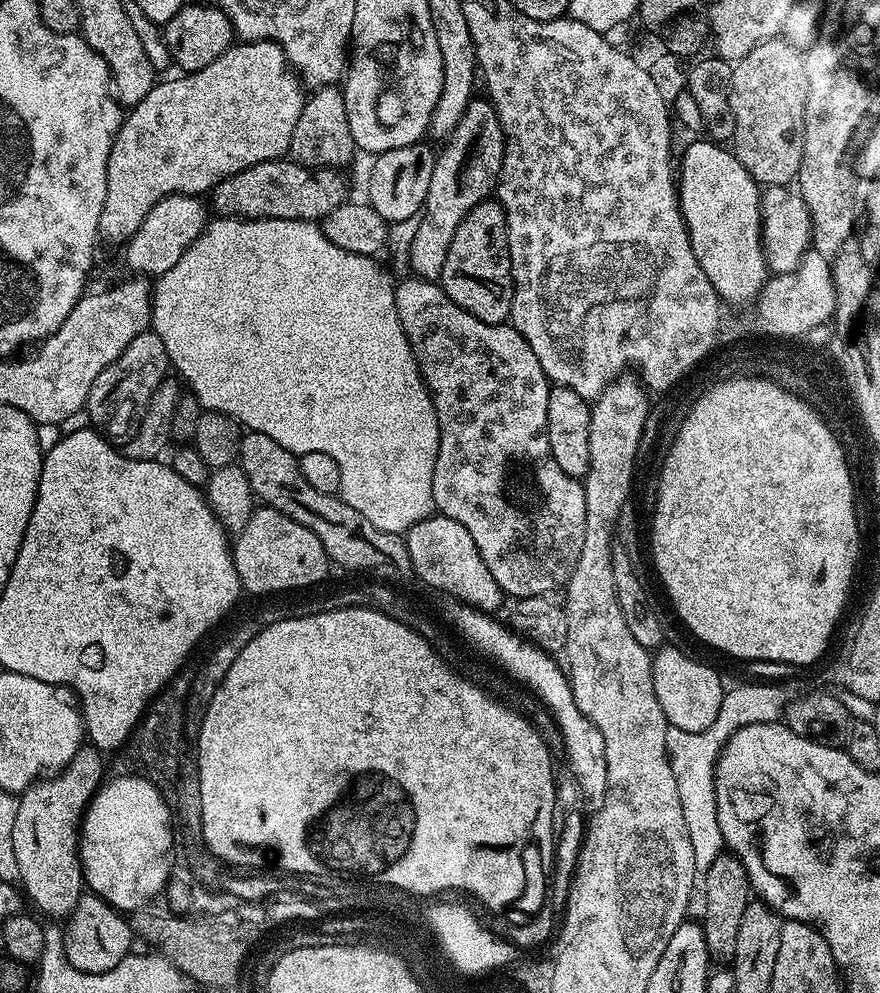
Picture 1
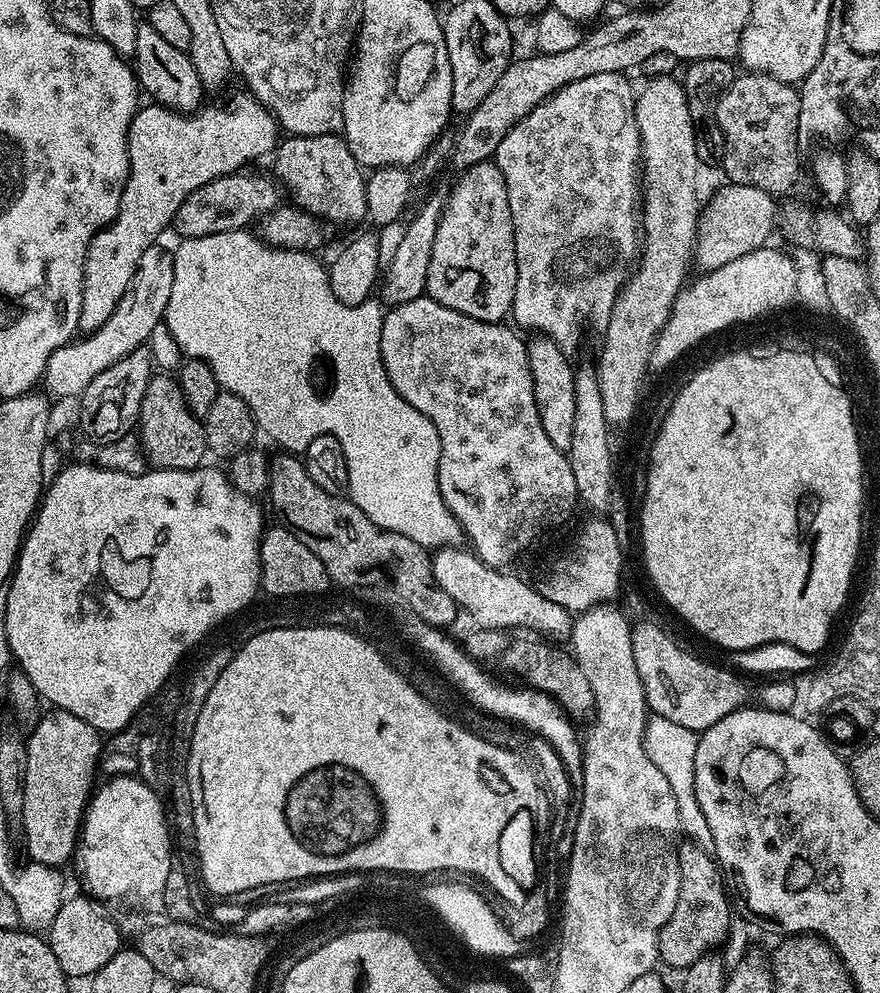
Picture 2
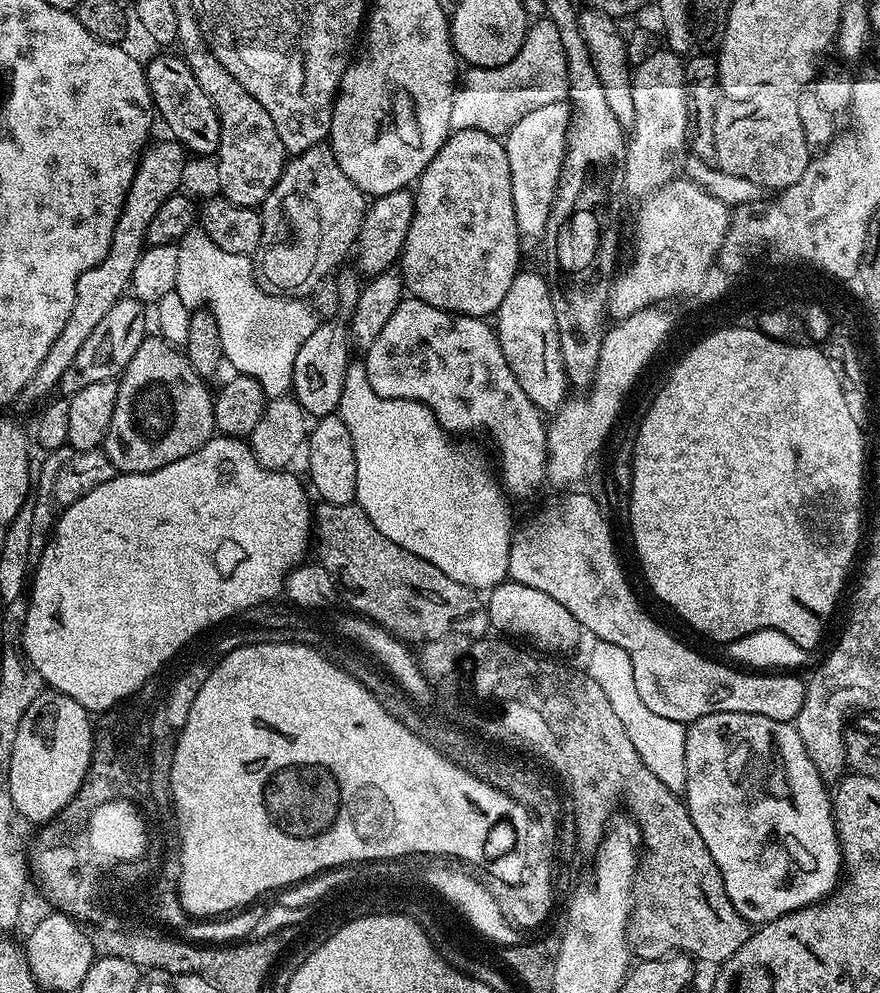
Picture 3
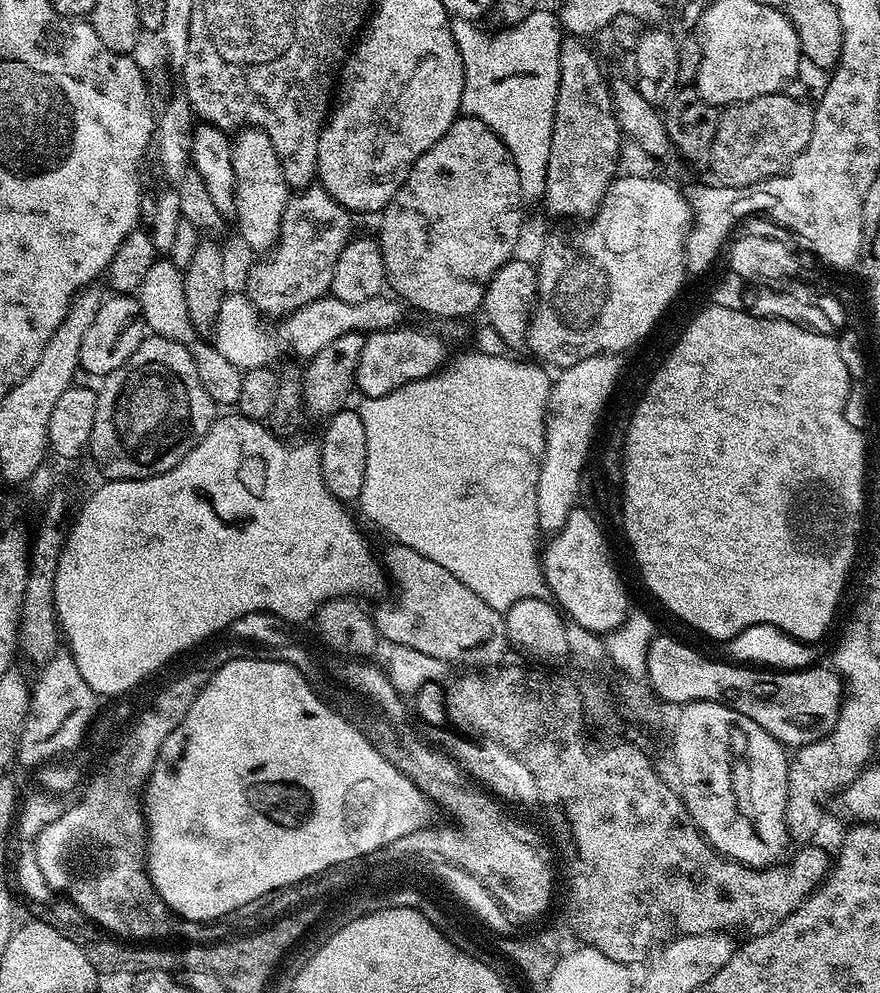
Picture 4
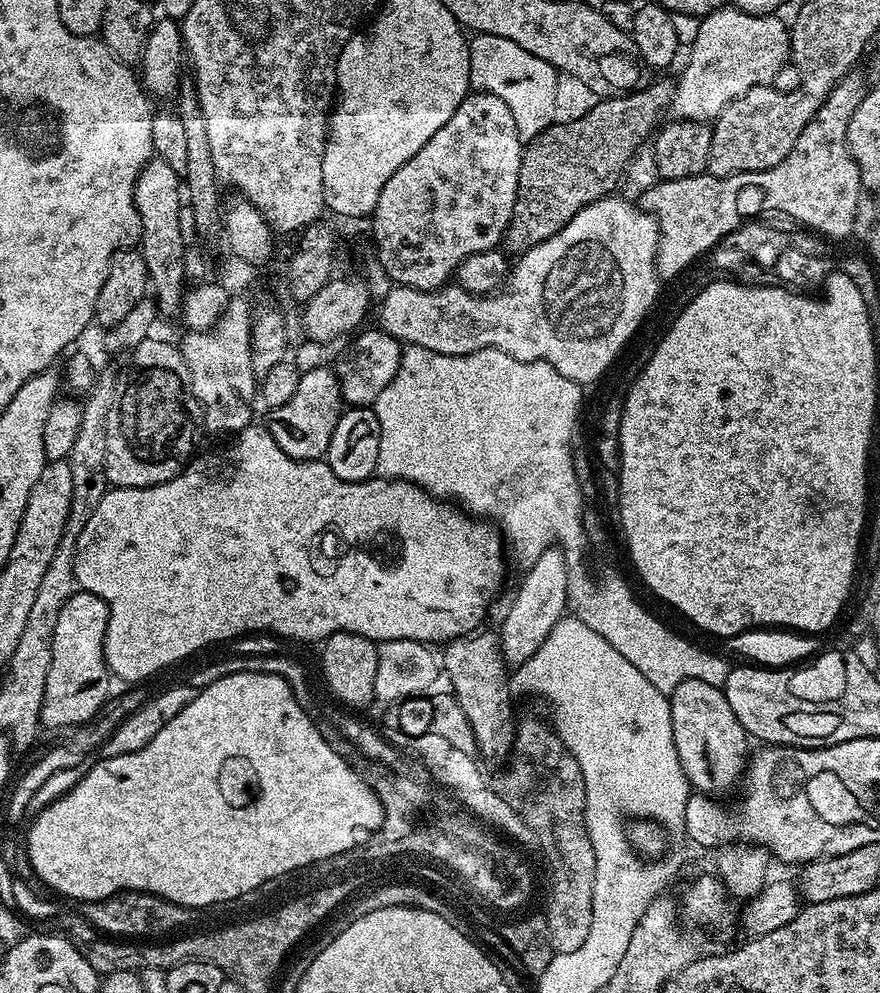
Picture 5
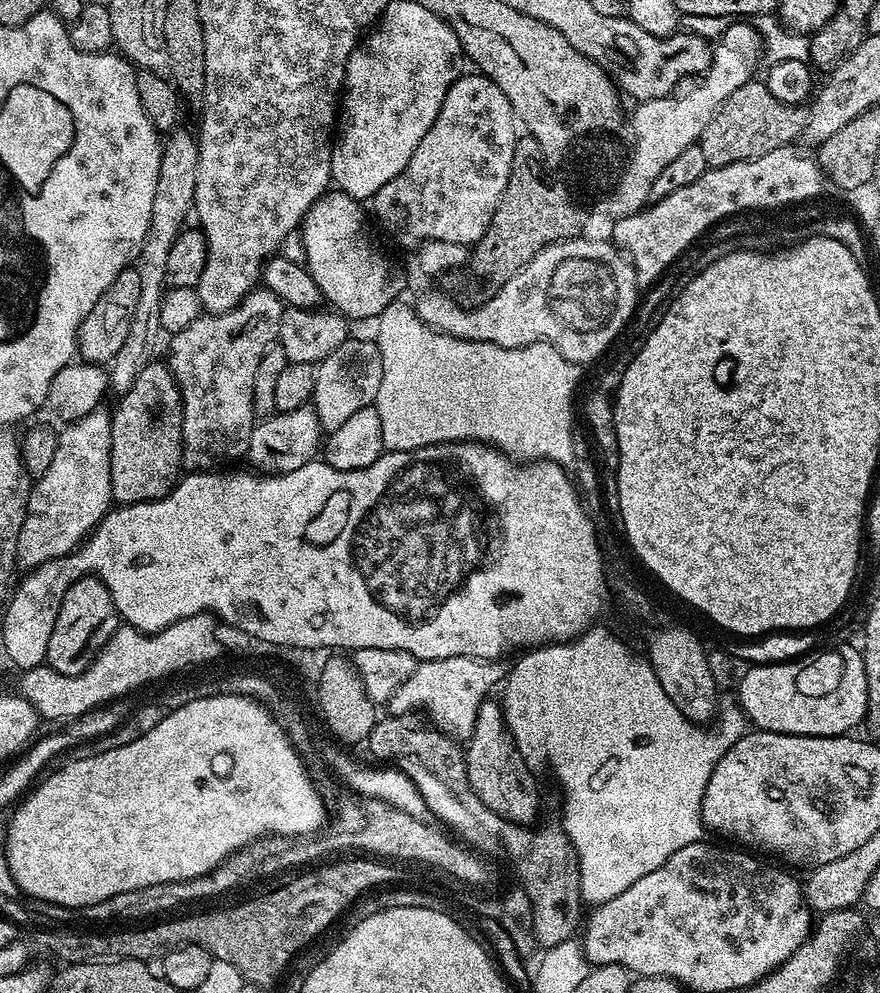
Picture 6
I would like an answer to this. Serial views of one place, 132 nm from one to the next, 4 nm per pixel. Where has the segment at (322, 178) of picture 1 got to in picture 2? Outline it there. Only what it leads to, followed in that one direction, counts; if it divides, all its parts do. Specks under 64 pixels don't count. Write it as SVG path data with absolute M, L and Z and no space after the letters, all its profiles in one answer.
M241 170L232 172L229 176L219 176L210 182L206 182L206 186L198 186L198 190L194 190L194 194L190 194L190 198L186 198L186 202L182 202L182 206L178 206L176 217L172 219L171 227L176 228L177 237L180 238L202 238L206 234L222 234L223 232L239 232L247 229L257 221L257 218L264 216L268 212L281 207L280 192L282 196L282 188L279 183L271 175L268 176L247 176L247 171Z

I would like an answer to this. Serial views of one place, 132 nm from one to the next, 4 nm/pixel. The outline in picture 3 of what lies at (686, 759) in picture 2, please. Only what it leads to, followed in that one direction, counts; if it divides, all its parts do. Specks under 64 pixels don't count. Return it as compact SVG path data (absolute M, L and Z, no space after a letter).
M596 640L593 645L592 653L588 656L588 665L586 665L588 676L605 691L610 706L621 719L622 726L625 727L626 734L630 737L630 742L633 743L647 769L657 775L671 792L683 793L688 777L685 760L687 727L671 721L670 718L659 717L654 710L646 706L646 702L642 701L638 690L635 689L634 665L630 662L630 654L626 654L622 646L614 646L614 642L605 640Z

